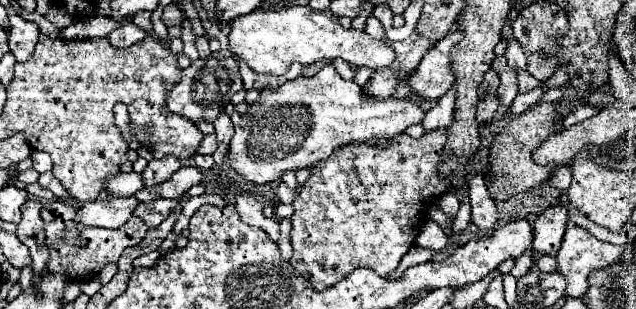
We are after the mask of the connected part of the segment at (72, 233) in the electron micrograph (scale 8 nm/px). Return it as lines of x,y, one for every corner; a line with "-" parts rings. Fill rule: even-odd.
54,198
42,206
42,220
46,230
46,244
50,250
50,260
46,268
52,274
62,274
68,280
90,278
98,274
108,262
118,262
124,248
138,244
148,226
142,218
130,216
130,220
120,228
90,228
76,222
76,208
70,200

